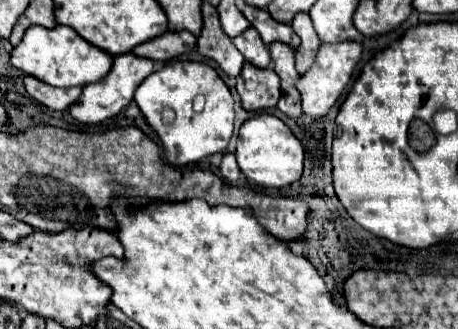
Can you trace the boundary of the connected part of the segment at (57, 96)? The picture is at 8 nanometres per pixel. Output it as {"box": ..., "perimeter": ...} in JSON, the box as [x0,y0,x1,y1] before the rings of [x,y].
{"box":[25,77,81,111],"perimeter":[[[25,77],[25,89],[27,93],[39,101],[41,105],[55,109],[55,111],[65,111],[71,103],[75,103],[81,95],[81,87],[69,87],[69,89],[59,89],[53,85],[45,85],[43,81],[35,77]]]}

